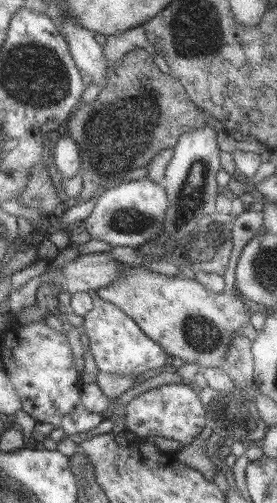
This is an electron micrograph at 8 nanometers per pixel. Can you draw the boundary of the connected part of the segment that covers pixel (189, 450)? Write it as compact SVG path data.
M204 426L193 440L174 453L178 463L199 471L208 481L212 481L217 469L210 454L206 453L210 438L213 438L211 429Z

